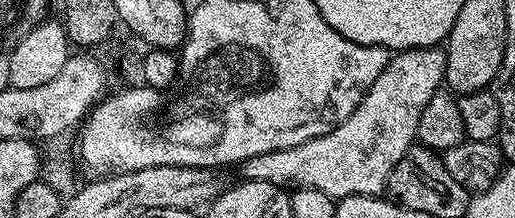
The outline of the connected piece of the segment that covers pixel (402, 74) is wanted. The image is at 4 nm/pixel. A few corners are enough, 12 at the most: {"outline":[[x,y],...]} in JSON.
{"outline":[[444,48],[394,52],[327,135],[240,162],[246,181],[384,194],[444,85]]}

